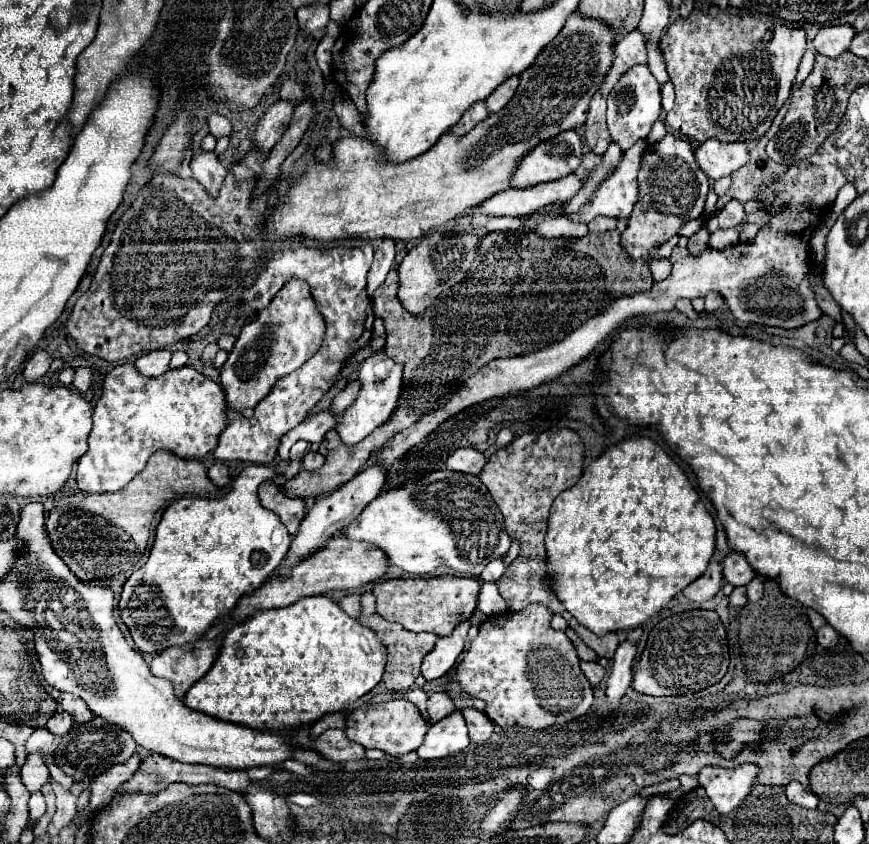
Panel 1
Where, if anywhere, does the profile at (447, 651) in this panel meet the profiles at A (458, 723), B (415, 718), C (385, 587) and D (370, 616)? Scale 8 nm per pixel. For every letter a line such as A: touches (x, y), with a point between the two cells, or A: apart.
A: apart
B: apart
C: touches (453, 629)
D: touches (426, 655)

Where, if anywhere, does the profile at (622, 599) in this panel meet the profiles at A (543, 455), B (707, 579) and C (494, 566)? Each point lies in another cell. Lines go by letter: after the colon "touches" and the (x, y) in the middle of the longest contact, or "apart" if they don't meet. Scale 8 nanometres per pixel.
A: touches (548, 564)
B: touches (701, 575)
C: apart

